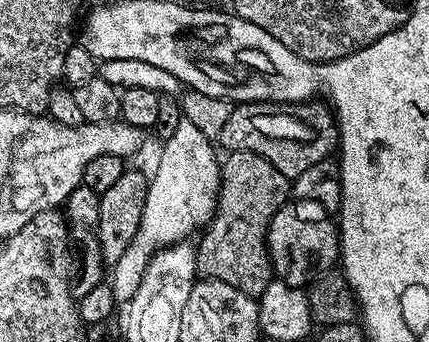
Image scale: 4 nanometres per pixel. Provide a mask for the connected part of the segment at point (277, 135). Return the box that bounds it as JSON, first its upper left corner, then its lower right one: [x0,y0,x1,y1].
[218,101,338,179]

